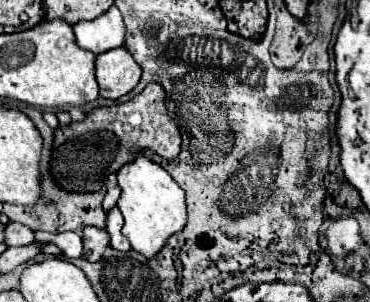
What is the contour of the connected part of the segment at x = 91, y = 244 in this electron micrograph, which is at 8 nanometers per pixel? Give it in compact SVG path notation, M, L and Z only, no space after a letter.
M85 227L83 229L85 259L101 261L101 257L103 257L107 247L109 247L109 233L107 233L107 229L95 229L95 227Z

